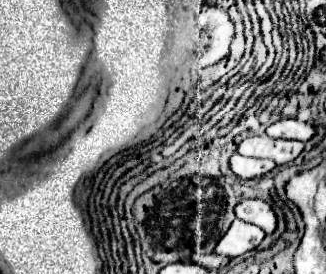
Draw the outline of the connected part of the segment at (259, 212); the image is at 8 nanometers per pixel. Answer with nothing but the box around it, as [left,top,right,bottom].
[235,199,277,233]

